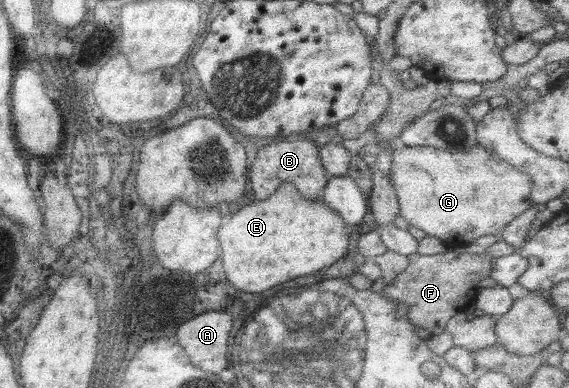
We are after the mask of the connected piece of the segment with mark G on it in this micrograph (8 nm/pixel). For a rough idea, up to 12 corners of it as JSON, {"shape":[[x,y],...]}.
{"shape":[[475,145],[392,151],[399,216],[447,249],[529,209],[525,172]]}

